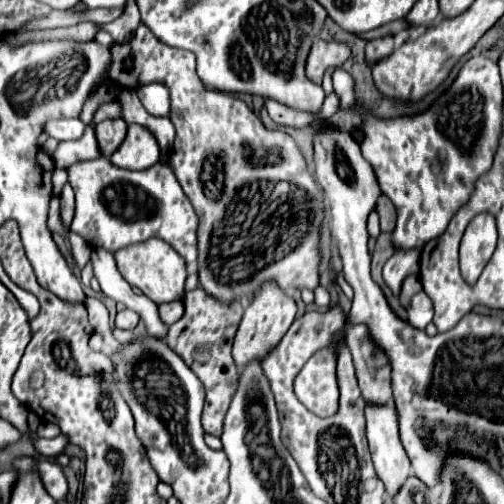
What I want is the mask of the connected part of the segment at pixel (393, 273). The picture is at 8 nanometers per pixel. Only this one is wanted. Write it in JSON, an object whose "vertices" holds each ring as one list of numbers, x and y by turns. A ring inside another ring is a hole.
{"vertices":[[415,248,409,250,398,249,393,253,393,257,385,263,382,276,395,297,399,297,405,277,419,272,419,261,420,249]]}

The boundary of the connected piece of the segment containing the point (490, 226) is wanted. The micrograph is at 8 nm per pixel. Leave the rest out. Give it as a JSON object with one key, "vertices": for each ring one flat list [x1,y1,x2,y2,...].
{"vertices":[[489,213,477,215,465,235,459,247,459,266,461,275,467,283,475,283,491,259,497,245,497,227]]}

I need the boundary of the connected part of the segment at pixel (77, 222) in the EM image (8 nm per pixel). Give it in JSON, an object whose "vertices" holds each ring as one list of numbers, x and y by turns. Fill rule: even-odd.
{"vertices":[[99,157,99,159,81,161,77,165,67,167,67,175,69,175,67,183,73,187,75,199,77,199,71,231,81,235,91,247,103,247,115,253,121,247,127,247,151,237,161,237,187,261,189,273,197,269,197,223,199,221,191,207,191,201,187,199,177,177,167,165,157,163,145,171,127,171,127,169,117,169,109,159]]}

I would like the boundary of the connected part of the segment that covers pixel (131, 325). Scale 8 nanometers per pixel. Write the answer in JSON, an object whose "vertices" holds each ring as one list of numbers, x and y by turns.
{"vertices":[[125,309,125,311,119,311,119,313,117,313,115,325,117,325,119,329,129,329,129,331,133,331,133,329,137,327,137,323,139,323,137,313,133,313,133,311,129,311,129,309]]}

